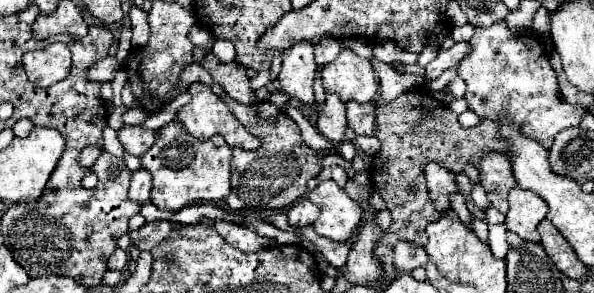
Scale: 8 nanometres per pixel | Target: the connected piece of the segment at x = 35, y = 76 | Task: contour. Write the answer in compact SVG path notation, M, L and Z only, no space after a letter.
M52 43L42 51L30 51L22 59L26 75L38 87L48 87L66 78L72 65L71 52L63 43Z

